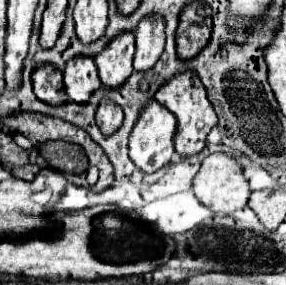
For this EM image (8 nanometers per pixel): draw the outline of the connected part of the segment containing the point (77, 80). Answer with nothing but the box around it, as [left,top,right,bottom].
[64,56,100,104]

